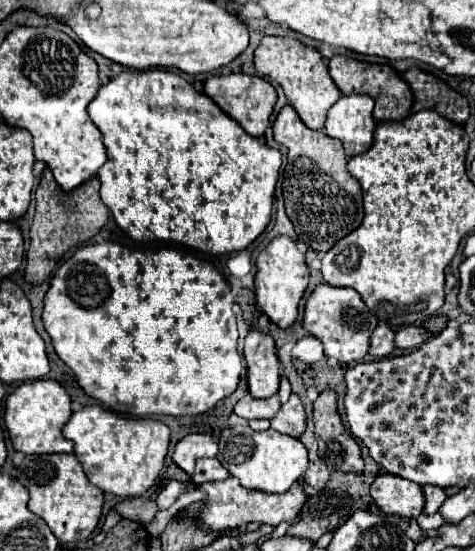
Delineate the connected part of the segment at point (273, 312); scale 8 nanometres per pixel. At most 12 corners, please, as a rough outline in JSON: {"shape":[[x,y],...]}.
{"shape":[[276,237],[258,255],[256,303],[292,327],[310,277],[296,241]]}

